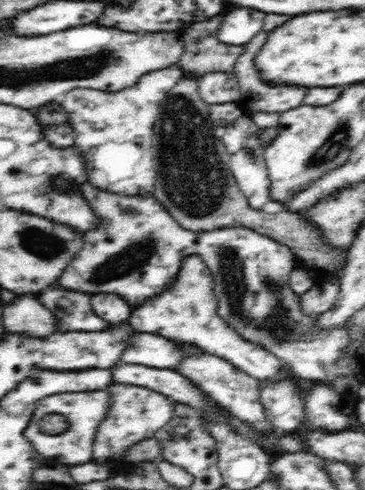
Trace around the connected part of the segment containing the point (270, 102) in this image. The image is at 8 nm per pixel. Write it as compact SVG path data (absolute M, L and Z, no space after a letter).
M265 31L259 32L253 37L251 42L245 45L245 52L236 58L234 62L234 74L238 80L238 85L241 91L240 99L237 107L241 109L244 116L250 117L253 112L264 113L283 113L287 110L292 110L303 105L303 98L305 98L305 88L297 88L297 86L267 86L261 82L259 72L255 70L256 53L259 52L263 44L267 41L267 33Z

